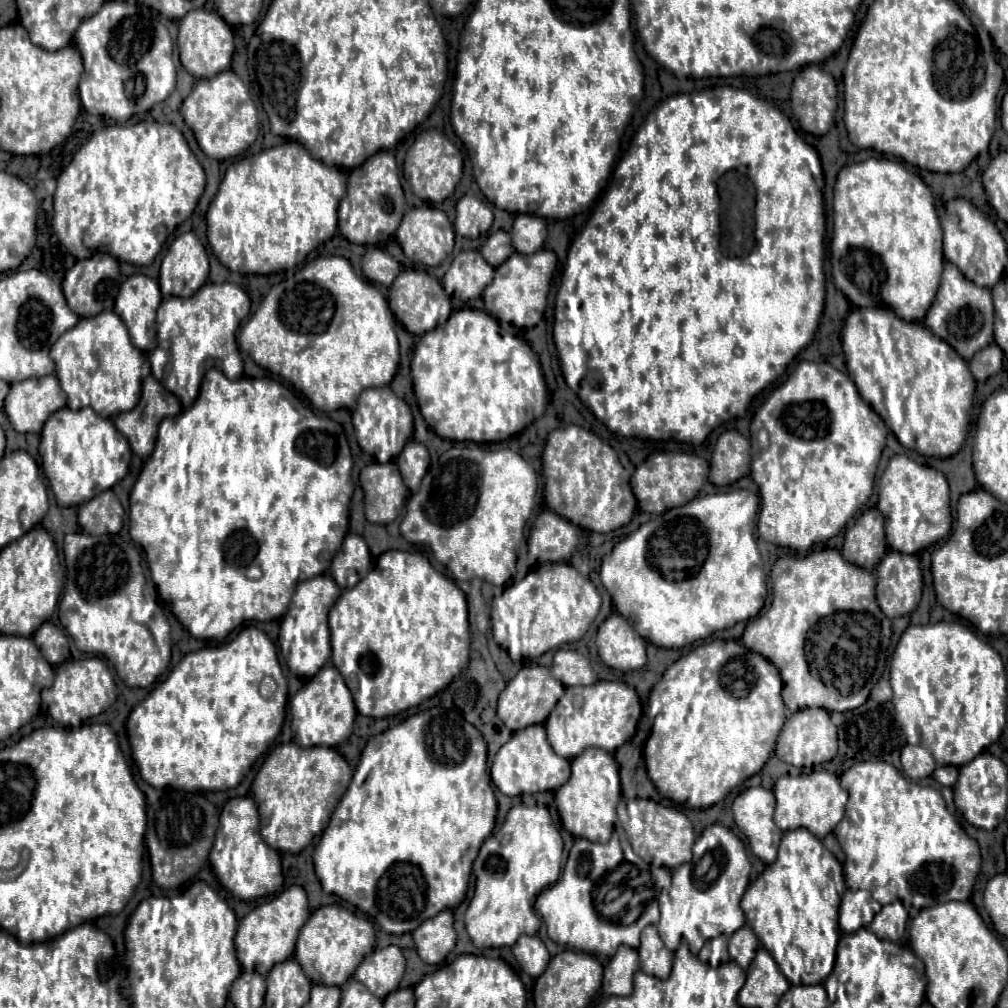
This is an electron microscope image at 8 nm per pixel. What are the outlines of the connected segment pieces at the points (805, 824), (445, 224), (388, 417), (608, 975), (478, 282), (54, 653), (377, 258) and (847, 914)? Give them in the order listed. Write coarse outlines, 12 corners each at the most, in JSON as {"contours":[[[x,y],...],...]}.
{"contours":[[[824,769],[775,782],[775,824],[825,838],[847,792]],[[411,208],[397,230],[407,258],[439,266],[453,252],[443,210]],[[367,388],[353,412],[359,446],[391,462],[413,434],[409,406]],[[621,946],[604,968],[603,993],[629,996],[637,950]],[[465,250],[451,262],[443,288],[475,300],[493,278],[479,252]],[[45,622],[33,642],[49,664],[69,658],[67,636]],[[381,248],[363,256],[365,278],[383,286],[401,272],[401,264]],[[847,890],[841,900],[839,926],[857,932],[865,922],[867,890]]]}

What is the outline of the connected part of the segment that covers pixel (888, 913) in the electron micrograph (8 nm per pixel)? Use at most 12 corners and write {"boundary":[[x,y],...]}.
{"boundary":[[897,900],[883,906],[871,930],[897,942],[905,934],[907,910]]}

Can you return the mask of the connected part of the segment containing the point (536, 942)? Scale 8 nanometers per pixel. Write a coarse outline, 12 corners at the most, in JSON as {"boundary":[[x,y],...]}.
{"boundary":[[537,936],[513,946],[521,970],[541,976],[551,960]]}

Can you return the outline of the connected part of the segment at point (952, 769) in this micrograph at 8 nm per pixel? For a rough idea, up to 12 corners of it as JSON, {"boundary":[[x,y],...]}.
{"boundary":[[941,766],[933,778],[943,786],[953,786],[959,774],[957,766]]}

